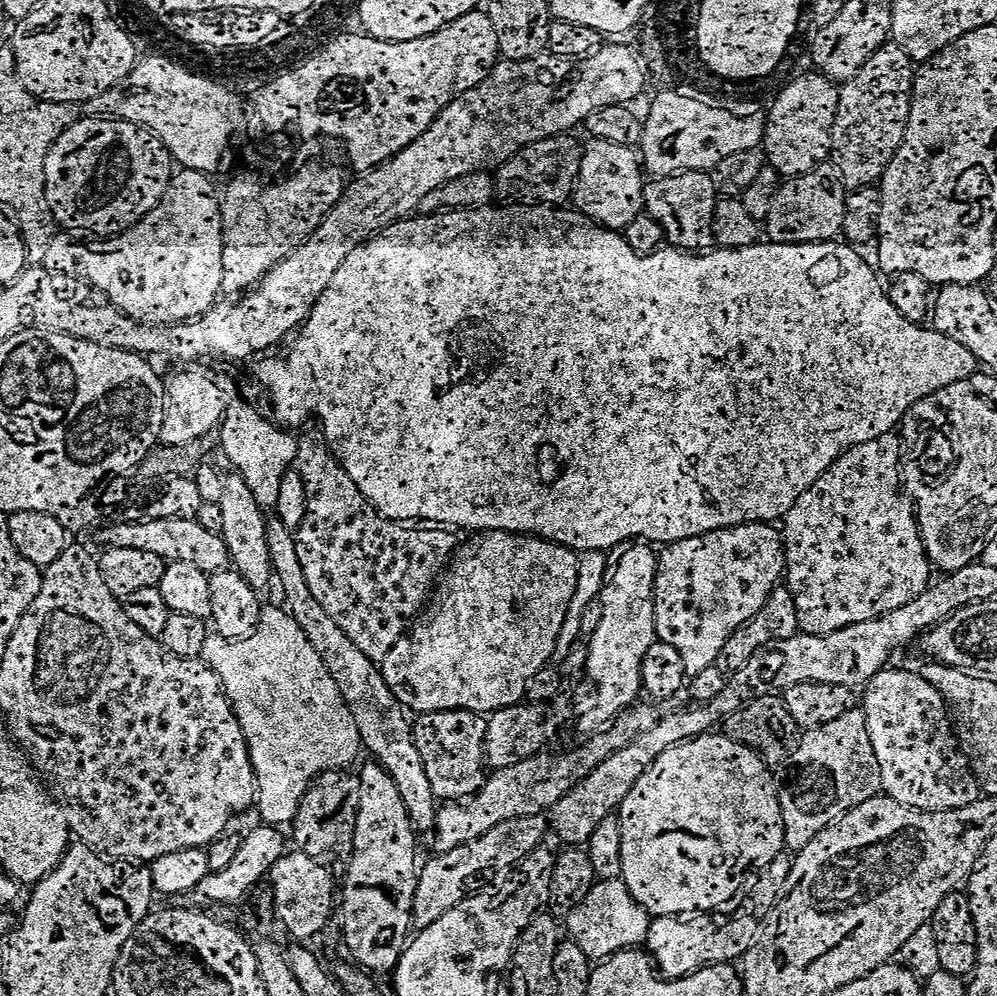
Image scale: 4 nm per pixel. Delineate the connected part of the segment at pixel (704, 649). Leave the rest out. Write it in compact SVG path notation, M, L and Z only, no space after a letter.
M768 522L762 524L739 524L736 528L714 530L710 534L702 534L701 536L684 540L681 544L667 545L659 553L658 567L656 569L656 634L660 642L668 643L678 650L678 653L682 656L685 674L688 678L700 676L707 668L711 669L715 665L718 654L722 654L722 646L726 646L726 642L732 637L734 632L739 628L743 628L745 624L749 624L759 614L762 606L767 602L769 594L772 593L773 588L781 583L782 577L786 572L784 542L781 533L777 529L775 532L772 528L775 527Z

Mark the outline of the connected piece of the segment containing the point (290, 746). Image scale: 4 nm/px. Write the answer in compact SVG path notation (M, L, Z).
M261 607L260 620L256 624L256 629L252 632L245 630L239 635L238 640L227 640L221 636L210 634L202 646L202 659L208 667L216 671L216 677L219 678L220 685L224 688L224 694L232 703L232 713L236 715L240 729L244 732L245 742L250 746L260 744L260 760L258 756L258 771L255 773L257 794L255 807L260 808L260 816L266 823L291 825L292 819L298 814L300 800L306 794L308 785L324 772L347 769L349 767L347 764L354 763L356 755L361 755L362 752L358 726L354 726L354 717L351 716L342 694L338 694L338 686L334 686L334 678L330 678L330 670L326 670L322 658L318 658L318 650L314 650L314 646L310 646L306 634L302 634L302 626L298 626L298 622L294 622L294 618L289 616L283 607Z

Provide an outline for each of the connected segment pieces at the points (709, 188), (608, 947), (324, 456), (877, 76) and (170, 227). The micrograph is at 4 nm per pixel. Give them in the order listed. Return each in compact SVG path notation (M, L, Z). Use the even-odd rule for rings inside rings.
M682 172L678 176L652 178L644 186L644 207L647 215L660 223L671 247L691 253L713 247L712 215L717 199L717 181L707 172Z
M623 879L601 880L586 894L584 901L566 917L566 932L593 962L603 962L618 952L643 945L648 939L650 917L630 894Z
M315 431L299 437L300 445L294 465L304 483L306 506L309 513L314 514L295 529L298 562L302 562L306 583L310 585L314 598L318 598L326 614L330 614L330 618L342 626L346 638L350 638L350 642L354 642L354 646L358 646L366 658L382 662L409 631L413 621L425 611L442 573L458 547L457 533L444 526L413 526L408 522L387 520L381 516L362 494L362 490L354 486L354 478L346 474L332 453L323 431Z
M887 42L858 70L856 76L847 81L848 85L840 88L831 155L835 167L840 169L840 177L852 180L852 190L870 188L883 180L884 172L898 154L908 129L913 79L914 62L906 50L894 42ZM888 64L902 76L888 78Z
M189 168L177 171L160 205L130 231L107 238L95 238L88 230L59 231L41 265L53 276L60 272L89 280L108 295L111 307L141 325L171 326L195 321L212 311L216 295L219 297L224 287L222 196L212 183L213 177L205 172Z

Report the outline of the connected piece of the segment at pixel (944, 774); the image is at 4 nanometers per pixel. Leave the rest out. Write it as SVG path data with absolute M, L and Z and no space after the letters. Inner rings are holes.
M889 667L877 673L867 683L864 693L864 712L876 712L876 716L872 716L872 728L876 728L876 732L870 735L870 742L882 774L880 786L883 795L902 806L910 806L923 812L952 812L955 808L965 808L981 799L980 785L976 783L976 775L972 773L972 767L968 765L964 751L960 749L948 704L940 691L930 686L930 682L926 682L919 671L903 672L900 668Z

